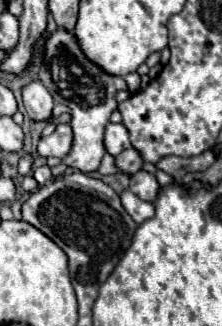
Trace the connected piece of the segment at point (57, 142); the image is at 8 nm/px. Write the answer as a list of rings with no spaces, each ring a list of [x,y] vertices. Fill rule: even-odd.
[[[59,124],[57,130],[51,136],[43,136],[37,146],[39,156],[65,158],[69,150],[71,150],[71,126],[69,124]]]

